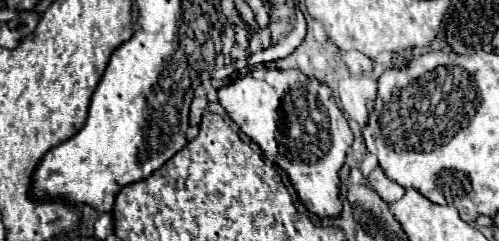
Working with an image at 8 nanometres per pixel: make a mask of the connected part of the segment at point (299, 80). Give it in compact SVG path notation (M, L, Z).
M257 67L245 77L239 77L231 81L229 85L219 89L219 103L227 111L227 115L237 123L237 127L261 147L263 155L277 163L287 175L297 191L299 201L307 207L311 215L317 215L319 219L337 219L343 211L341 199L339 199L339 169L345 163L345 155L349 145L353 143L353 133L349 129L349 123L343 115L343 111L337 107L333 93L327 85L309 79L307 75L295 71L295 69L267 69Z

